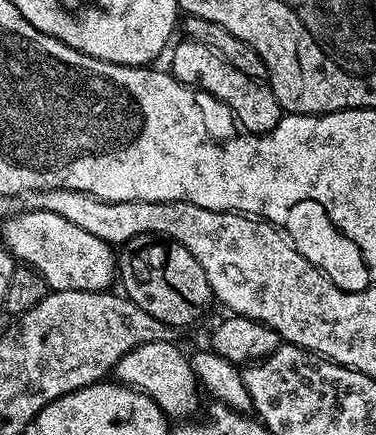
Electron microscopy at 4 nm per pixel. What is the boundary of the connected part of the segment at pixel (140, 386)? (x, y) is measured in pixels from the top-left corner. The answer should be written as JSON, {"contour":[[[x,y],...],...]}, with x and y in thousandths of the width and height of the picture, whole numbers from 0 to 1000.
{"contour":[[[463,784],[375,789],[375,798],[354,798],[354,807],[343,807],[306,837],[301,857],[324,883],[396,906],[447,961],[508,963],[532,947],[535,887],[519,867],[505,818],[495,809],[487,814],[476,798]]]}

